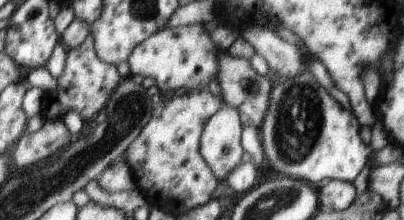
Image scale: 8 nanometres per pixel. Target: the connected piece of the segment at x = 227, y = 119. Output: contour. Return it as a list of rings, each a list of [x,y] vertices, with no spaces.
[[[222,104],[203,126],[199,138],[200,156],[217,182],[235,168],[242,156],[238,111],[236,107]]]

